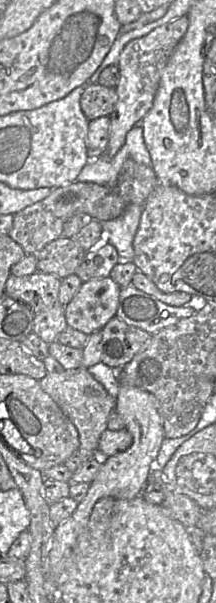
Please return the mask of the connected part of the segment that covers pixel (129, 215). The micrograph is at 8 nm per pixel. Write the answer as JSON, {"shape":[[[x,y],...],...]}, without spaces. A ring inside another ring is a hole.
{"shape":[[[132,203],[118,218],[100,221],[104,230],[104,241],[116,248],[120,261],[133,261],[133,240],[139,227],[143,207],[143,204]]]}

